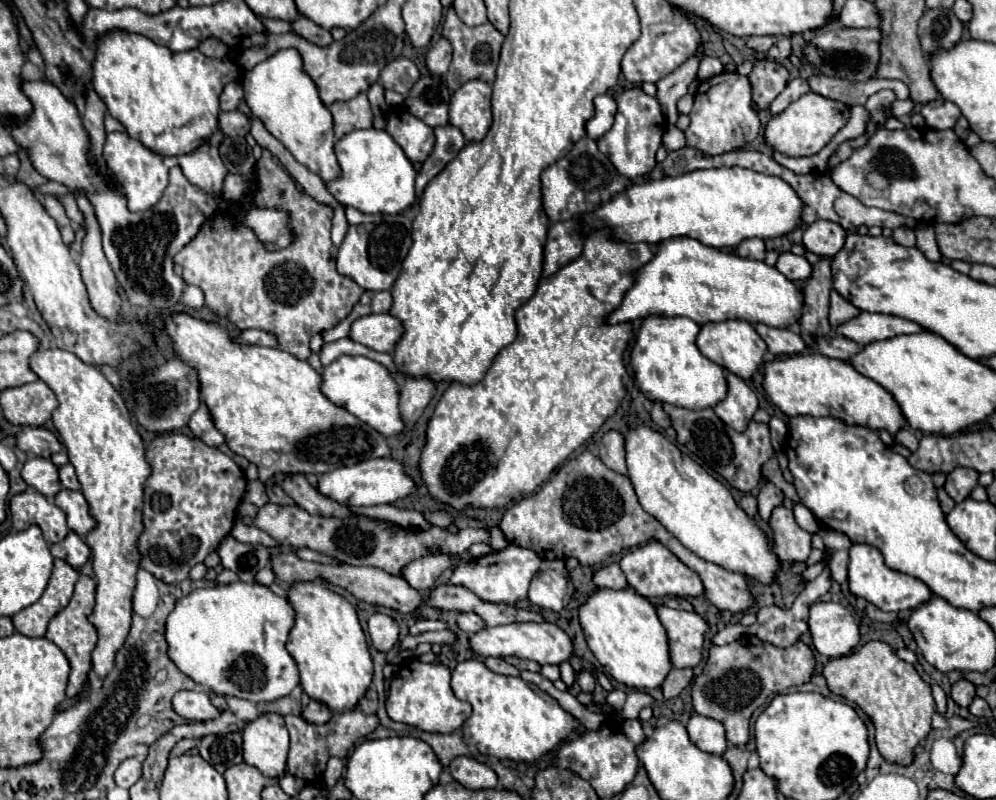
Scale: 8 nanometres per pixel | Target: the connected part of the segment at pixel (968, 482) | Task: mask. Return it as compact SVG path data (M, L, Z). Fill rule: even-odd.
M956 467L948 477L946 477L946 493L956 501L964 501L972 489L978 485L978 471L976 469L968 469L968 467Z

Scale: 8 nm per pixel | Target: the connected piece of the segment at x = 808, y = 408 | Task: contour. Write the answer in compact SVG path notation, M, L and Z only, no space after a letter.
M812 351L764 361L762 371L762 387L766 395L788 417L830 415L848 421L848 425L866 425L878 431L888 429L892 435L904 427L904 417L900 417L900 409L896 409L896 401L892 401L876 381L868 381L868 377L856 373L846 361L830 359Z

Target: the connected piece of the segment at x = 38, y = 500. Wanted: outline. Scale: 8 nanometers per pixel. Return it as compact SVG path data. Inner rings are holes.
M18 493L10 499L10 513L14 529L28 529L28 525L38 525L48 543L62 541L68 535L66 515L42 493Z

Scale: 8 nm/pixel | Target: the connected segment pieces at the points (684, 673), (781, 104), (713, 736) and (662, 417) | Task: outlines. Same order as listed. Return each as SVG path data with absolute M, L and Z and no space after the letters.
M672 669L668 671L666 679L664 679L664 685L662 685L662 693L664 693L664 699L672 699L672 697L678 697L680 691L692 681L692 669Z
M792 79L792 81L786 85L786 89L772 101L772 105L770 105L772 115L784 111L790 103L794 103L798 97L802 97L802 95L808 93L808 91L810 91L810 87L808 87L808 83L806 83L804 79Z
M692 713L686 729L688 729L690 741L706 753L722 755L728 747L728 741L724 735L724 725L720 725L720 721L716 721L716 719Z
M654 403L654 409L652 409L652 421L664 429L668 429L672 425L670 417L666 415L666 411L662 409L662 403Z

